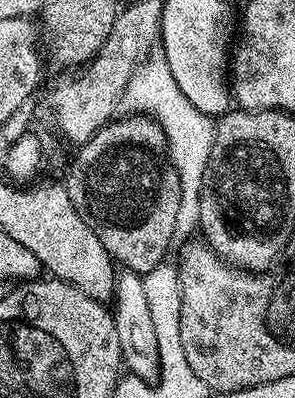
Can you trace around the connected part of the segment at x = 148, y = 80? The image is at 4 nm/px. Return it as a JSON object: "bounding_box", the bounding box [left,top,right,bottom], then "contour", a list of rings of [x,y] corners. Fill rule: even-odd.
{"bounding_box":[119,51,216,234],"contour":[[[160,51],[149,53],[146,63],[136,66],[120,97],[119,108],[128,115],[151,117],[162,127],[168,140],[168,157],[178,171],[180,180],[178,229],[181,234],[195,230],[200,223],[200,184],[206,171],[206,163],[210,159],[210,147],[214,143],[216,127],[213,118],[198,111],[198,107],[189,105],[187,99],[180,96],[178,83],[174,83],[174,75],[170,75],[170,67]]]}

